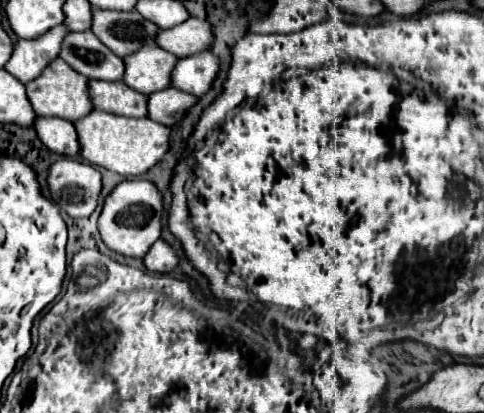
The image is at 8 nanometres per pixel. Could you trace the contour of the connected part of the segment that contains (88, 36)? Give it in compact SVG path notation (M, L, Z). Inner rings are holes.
M90 30L70 32L62 42L60 58L84 76L110 82L122 80L124 60L114 56L114 52L110 52L110 48L106 48L106 44L102 44Z

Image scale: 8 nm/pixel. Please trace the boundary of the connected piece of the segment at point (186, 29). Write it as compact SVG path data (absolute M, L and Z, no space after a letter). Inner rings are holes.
M188 18L186 22L160 30L158 44L168 52L182 56L194 56L194 52L208 52L214 44L214 30L208 20Z

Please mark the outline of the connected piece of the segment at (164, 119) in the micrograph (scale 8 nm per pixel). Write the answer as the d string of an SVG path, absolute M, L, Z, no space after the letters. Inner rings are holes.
M168 88L148 96L148 118L164 126L178 124L186 110L196 106L198 98L188 92L178 92L178 88Z

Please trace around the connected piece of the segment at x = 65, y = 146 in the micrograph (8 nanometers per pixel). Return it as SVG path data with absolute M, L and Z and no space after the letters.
M38 118L34 124L38 138L56 154L62 156L78 156L80 154L80 138L76 126L58 118Z

